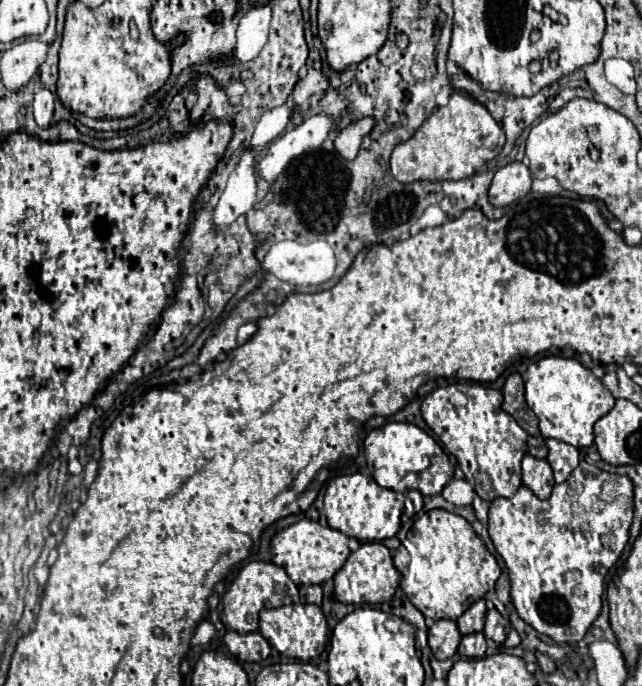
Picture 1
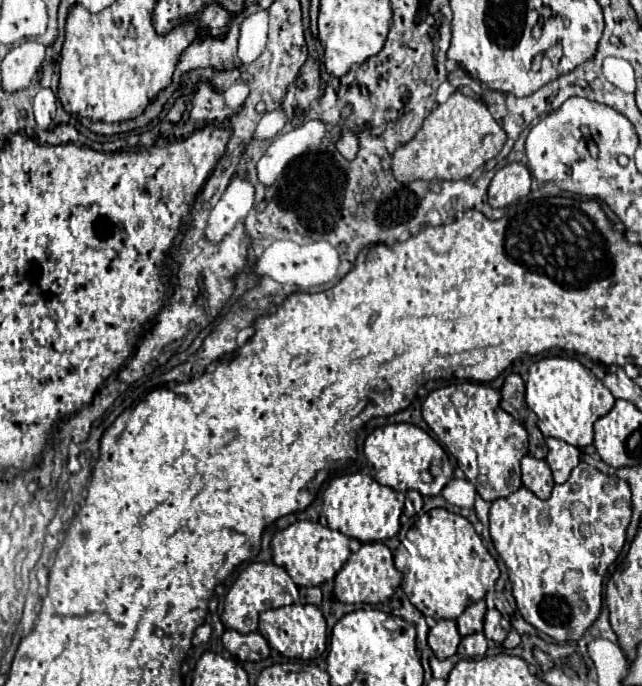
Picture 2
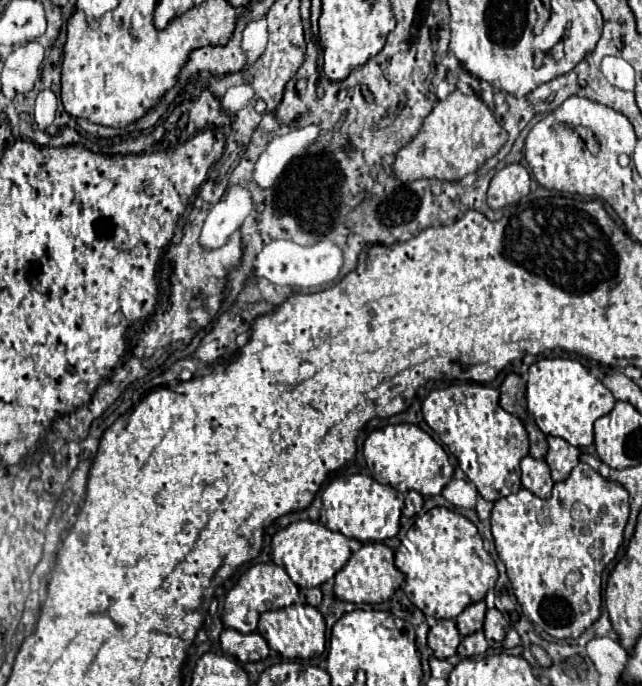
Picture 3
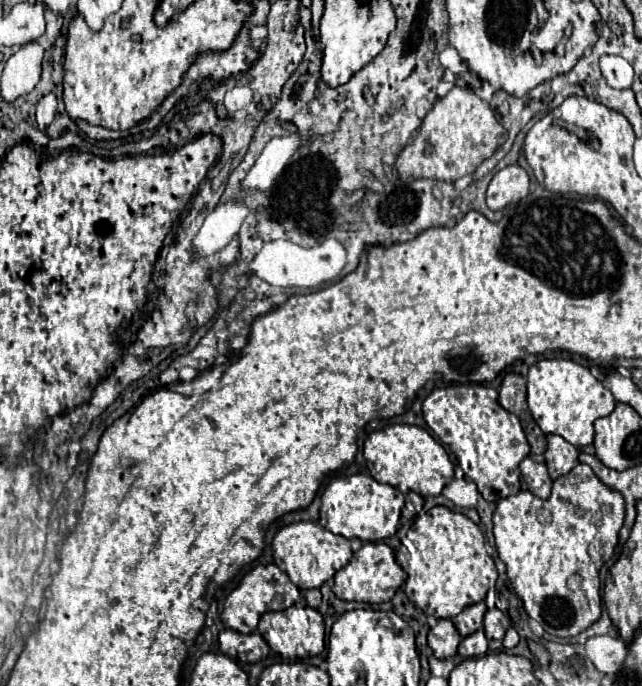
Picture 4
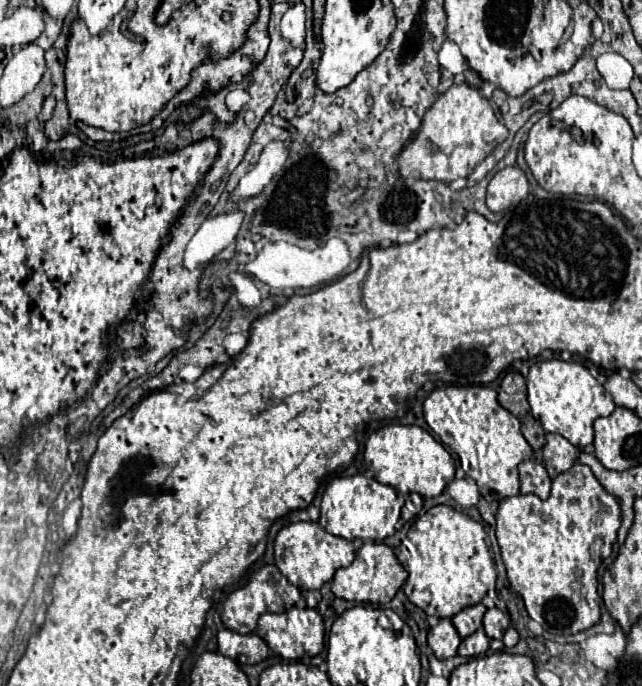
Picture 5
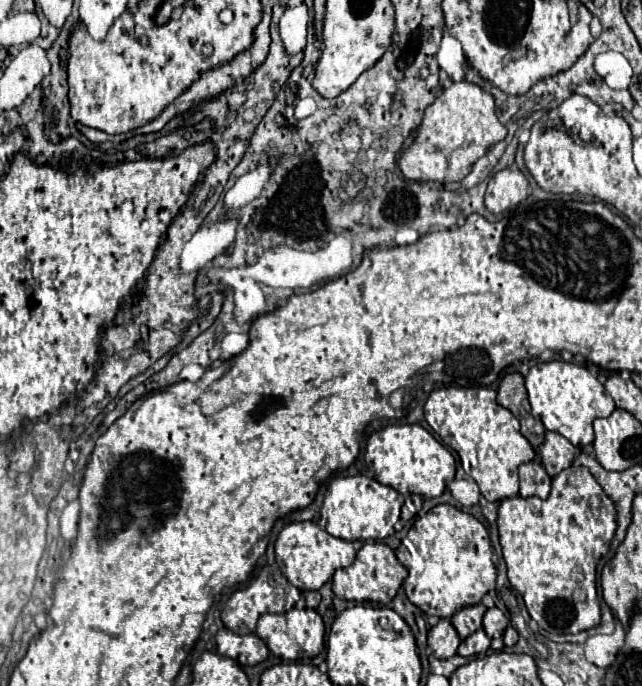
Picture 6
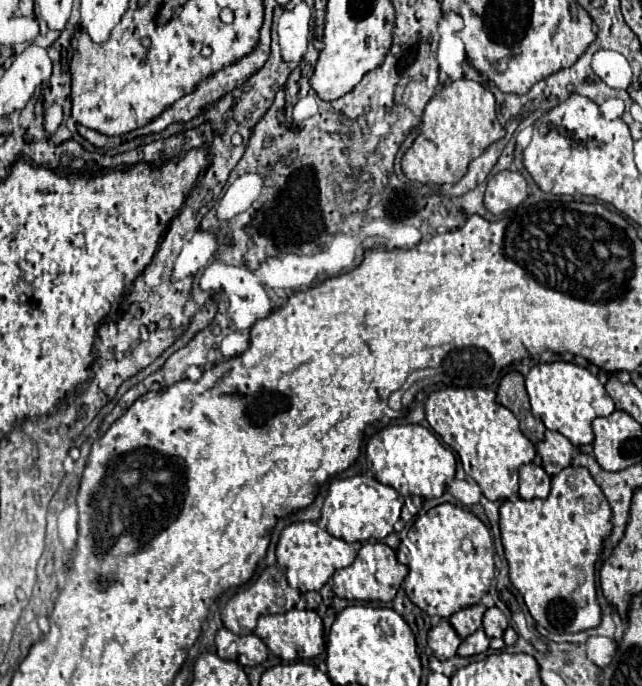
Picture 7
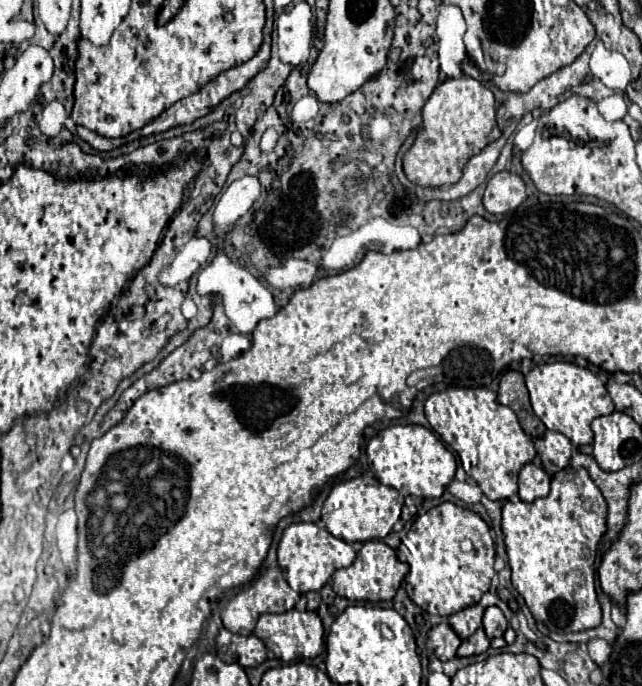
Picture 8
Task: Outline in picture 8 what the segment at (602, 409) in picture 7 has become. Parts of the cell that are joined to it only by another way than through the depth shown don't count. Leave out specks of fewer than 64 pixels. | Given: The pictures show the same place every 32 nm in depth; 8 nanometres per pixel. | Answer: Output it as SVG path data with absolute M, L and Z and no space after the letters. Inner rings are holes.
M552 362L534 366L526 376L526 388L530 392L534 414L544 422L548 430L556 430L570 438L574 446L590 444L594 438L590 428L592 420L614 412L614 404L606 392L606 386L590 370L580 368L572 362Z

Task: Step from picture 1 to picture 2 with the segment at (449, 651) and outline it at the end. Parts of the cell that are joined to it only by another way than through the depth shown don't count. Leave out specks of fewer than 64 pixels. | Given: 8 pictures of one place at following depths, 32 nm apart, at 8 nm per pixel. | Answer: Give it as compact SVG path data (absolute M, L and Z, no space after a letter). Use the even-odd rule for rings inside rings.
M438 620L436 626L430 628L430 632L428 632L428 646L432 648L432 652L438 660L446 660L446 658L454 656L460 640L462 640L462 636L460 636L454 620Z

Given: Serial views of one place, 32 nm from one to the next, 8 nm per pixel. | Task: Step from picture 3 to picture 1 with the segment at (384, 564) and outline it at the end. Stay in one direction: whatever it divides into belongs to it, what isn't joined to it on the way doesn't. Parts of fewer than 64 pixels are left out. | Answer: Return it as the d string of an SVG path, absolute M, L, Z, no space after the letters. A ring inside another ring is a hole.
M364 542L348 556L334 576L334 594L344 604L382 604L388 602L400 582L400 572L392 564L390 550L380 542Z

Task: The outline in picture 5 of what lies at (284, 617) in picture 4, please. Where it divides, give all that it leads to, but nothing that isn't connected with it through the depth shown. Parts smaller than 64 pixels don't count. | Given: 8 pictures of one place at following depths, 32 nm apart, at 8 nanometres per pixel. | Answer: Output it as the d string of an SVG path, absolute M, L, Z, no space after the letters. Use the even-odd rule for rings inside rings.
M292 606L290 610L280 612L280 614L266 612L258 620L256 634L264 638L264 642L272 648L272 652L282 656L284 660L300 660L304 656L318 656L324 650L324 620L312 608Z

